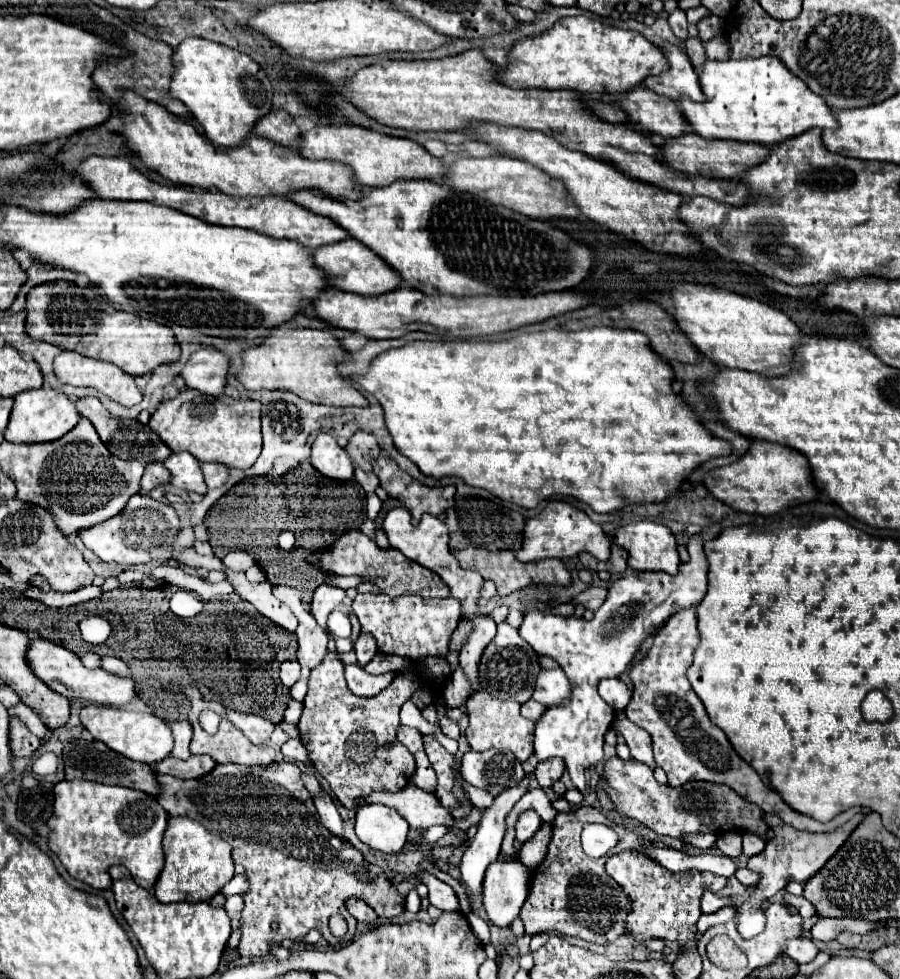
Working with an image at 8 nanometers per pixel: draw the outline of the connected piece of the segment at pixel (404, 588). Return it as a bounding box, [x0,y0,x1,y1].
[308,531,450,599]

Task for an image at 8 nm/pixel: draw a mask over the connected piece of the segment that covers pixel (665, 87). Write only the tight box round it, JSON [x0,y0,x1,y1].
[642,45,706,101]

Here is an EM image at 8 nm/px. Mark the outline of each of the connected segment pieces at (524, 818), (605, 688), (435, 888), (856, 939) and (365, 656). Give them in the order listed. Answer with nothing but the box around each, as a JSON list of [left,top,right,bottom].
[[515,809,542,843],[598,679,632,711],[418,871,458,911],[836,933,860,949],[354,633,376,667]]

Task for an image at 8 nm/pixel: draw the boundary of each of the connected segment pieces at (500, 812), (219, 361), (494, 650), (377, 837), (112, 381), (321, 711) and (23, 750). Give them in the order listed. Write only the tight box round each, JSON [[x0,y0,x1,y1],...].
[[460,775,528,891],[182,349,230,397],[480,621,540,703],[356,803,408,853],[54,351,142,407],[298,653,418,809],[10,717,40,757]]

